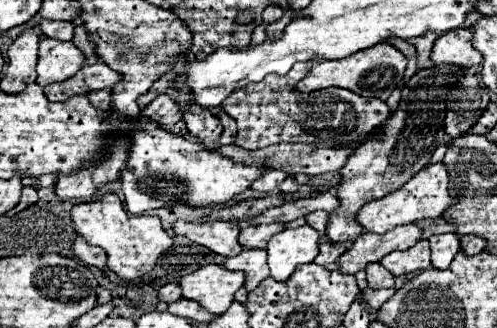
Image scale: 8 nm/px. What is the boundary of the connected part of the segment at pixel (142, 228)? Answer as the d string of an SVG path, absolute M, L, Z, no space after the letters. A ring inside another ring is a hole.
M107 193L97 201L87 201L81 205L73 205L71 209L71 221L75 225L75 231L91 245L97 245L105 249L107 253L107 265L113 273L117 273L125 281L133 281L137 277L143 277L149 273L157 257L163 255L171 245L171 235L163 229L159 217L153 215L129 215L125 211L123 201L115 193Z

